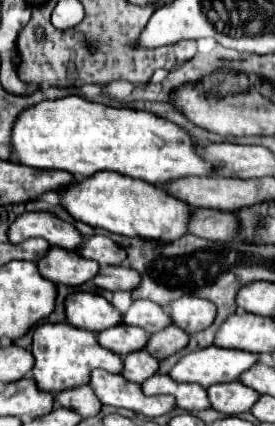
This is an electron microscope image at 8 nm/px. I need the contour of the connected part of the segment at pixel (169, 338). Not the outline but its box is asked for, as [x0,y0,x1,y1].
[145,324,189,360]

